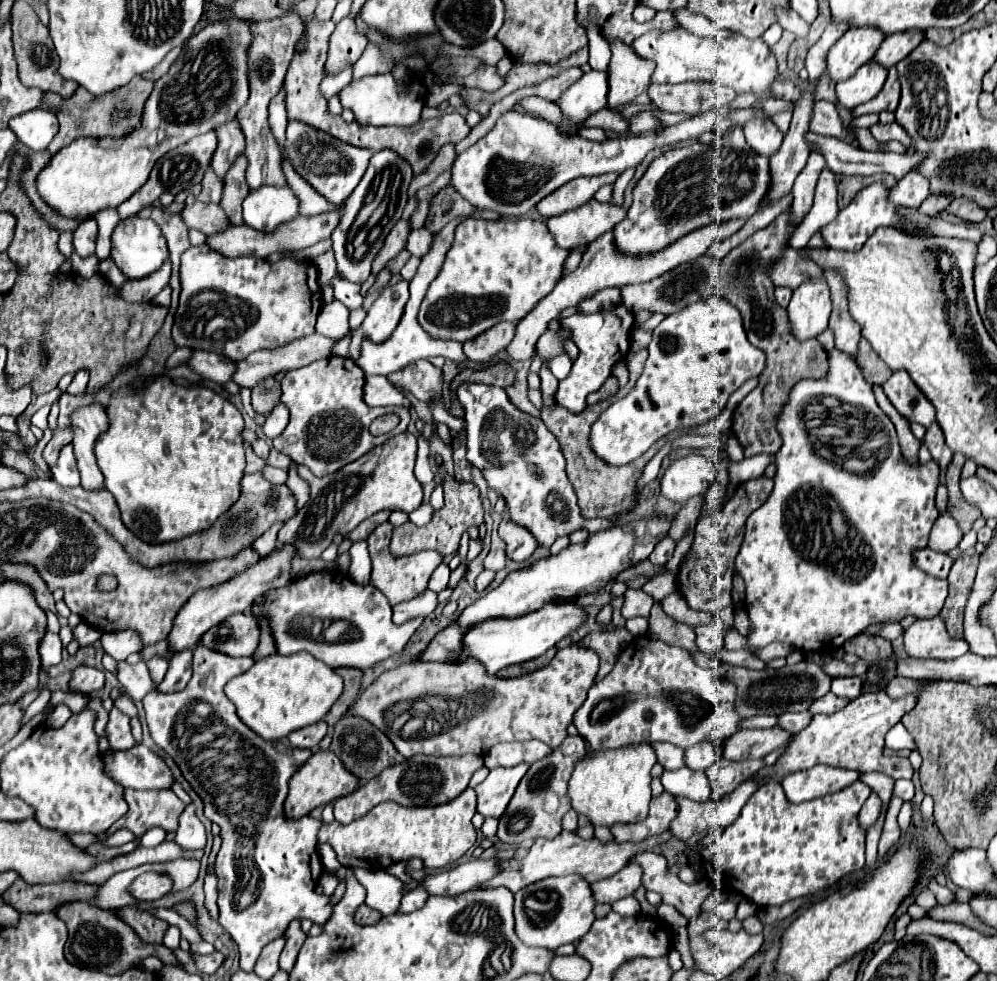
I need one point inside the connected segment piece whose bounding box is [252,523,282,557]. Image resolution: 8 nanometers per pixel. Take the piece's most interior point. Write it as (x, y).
(265, 544)

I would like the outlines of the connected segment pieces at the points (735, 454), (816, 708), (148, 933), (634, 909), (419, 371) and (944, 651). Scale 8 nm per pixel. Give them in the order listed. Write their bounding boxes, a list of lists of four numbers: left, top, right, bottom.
[[727,436,744,462],[807,693,849,715],[115,907,169,943],[611,897,639,915],[387,361,441,401],[903,617,967,659]]

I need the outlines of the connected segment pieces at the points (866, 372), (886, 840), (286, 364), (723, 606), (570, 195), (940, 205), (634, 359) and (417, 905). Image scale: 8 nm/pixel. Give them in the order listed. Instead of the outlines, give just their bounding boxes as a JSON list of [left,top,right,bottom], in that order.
[[857,343,891,383],[879,797,903,859],[233,333,333,387],[677,475,773,627],[537,173,619,219],[919,195,951,215],[621,351,647,393],[397,886,429,913]]

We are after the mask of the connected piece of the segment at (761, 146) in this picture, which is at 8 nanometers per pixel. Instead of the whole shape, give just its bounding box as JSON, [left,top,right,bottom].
[743,121,783,157]

